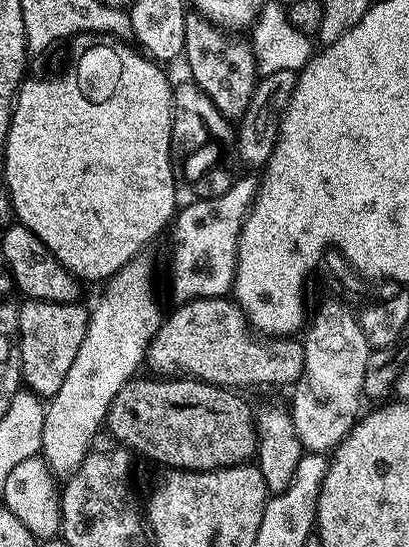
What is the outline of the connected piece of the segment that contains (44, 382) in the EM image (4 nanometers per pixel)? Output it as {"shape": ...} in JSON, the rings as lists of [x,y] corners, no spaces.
{"shape":[[[26,300],[20,306],[17,315],[17,335],[21,346],[21,380],[28,392],[48,399],[63,387],[63,379],[67,379],[67,371],[79,346],[83,343],[83,335],[87,335],[90,310],[84,309],[81,303],[71,301],[34,301]]]}

